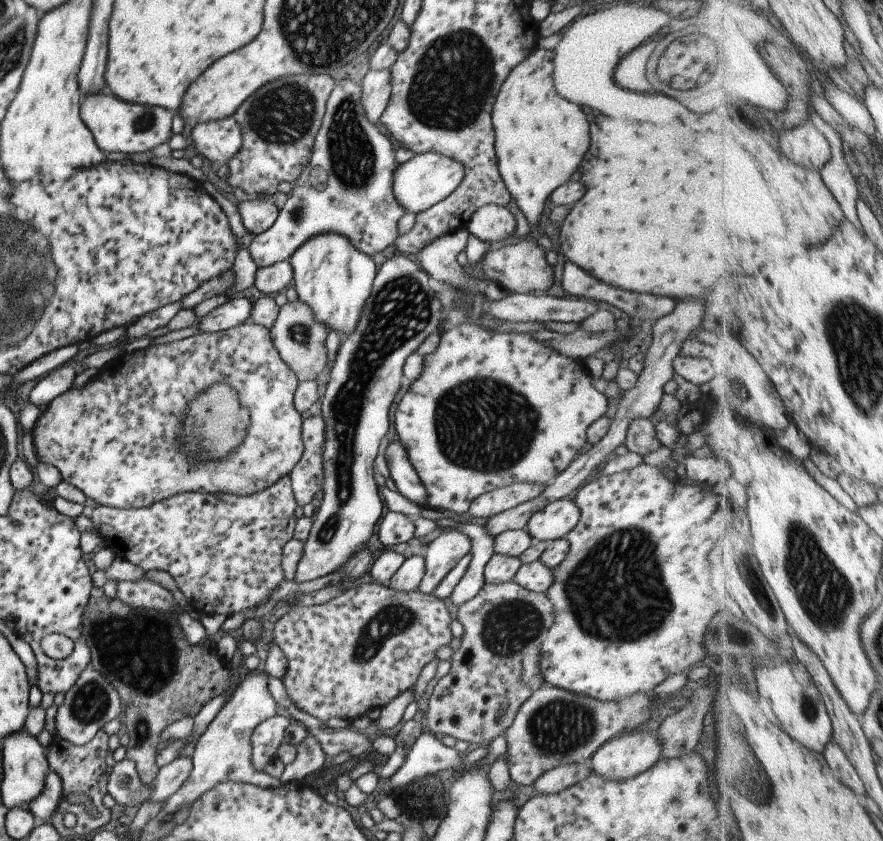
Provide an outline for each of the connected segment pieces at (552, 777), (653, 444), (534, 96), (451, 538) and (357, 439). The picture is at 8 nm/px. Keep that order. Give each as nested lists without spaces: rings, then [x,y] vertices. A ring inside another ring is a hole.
[[[588,763],[584,764],[562,764],[558,768],[552,768],[544,772],[542,776],[533,784],[536,794],[548,796],[548,794],[558,794],[566,788],[570,788],[577,782],[586,780],[590,774]]]
[[[638,418],[630,424],[624,444],[630,452],[641,454],[643,457],[662,447],[661,442],[656,438],[654,422],[648,418]]]
[[[536,48],[524,62],[516,64],[516,68],[512,68],[512,72],[508,72],[506,80],[502,82],[492,110],[492,124],[496,139],[494,150],[498,158],[500,176],[511,192],[516,206],[527,218],[530,227],[540,222],[540,216],[545,211],[544,204],[549,202],[552,191],[570,180],[570,176],[578,170],[590,146],[590,128],[582,108],[562,100],[554,88],[554,82],[552,82],[554,56],[556,56],[555,50]]]
[[[458,526],[434,538],[427,547],[425,573],[419,586],[422,594],[432,595],[445,576],[472,550],[469,529]]]
[[[395,254],[380,266],[372,282],[372,294],[368,298],[360,322],[356,330],[346,334],[341,348],[338,348],[336,360],[328,372],[328,384],[321,397],[321,416],[326,422],[324,430],[324,486],[322,486],[322,502],[315,511],[314,524],[297,564],[296,581],[316,580],[320,576],[340,570],[356,552],[360,552],[373,534],[374,526],[382,512],[384,504],[380,498],[376,481],[374,480],[376,454],[380,450],[382,438],[390,432],[390,406],[400,390],[402,368],[406,358],[418,350],[420,342],[424,342],[430,334],[442,325],[442,307],[447,306],[432,291],[428,285],[429,274],[422,270],[414,260],[406,255]]]

